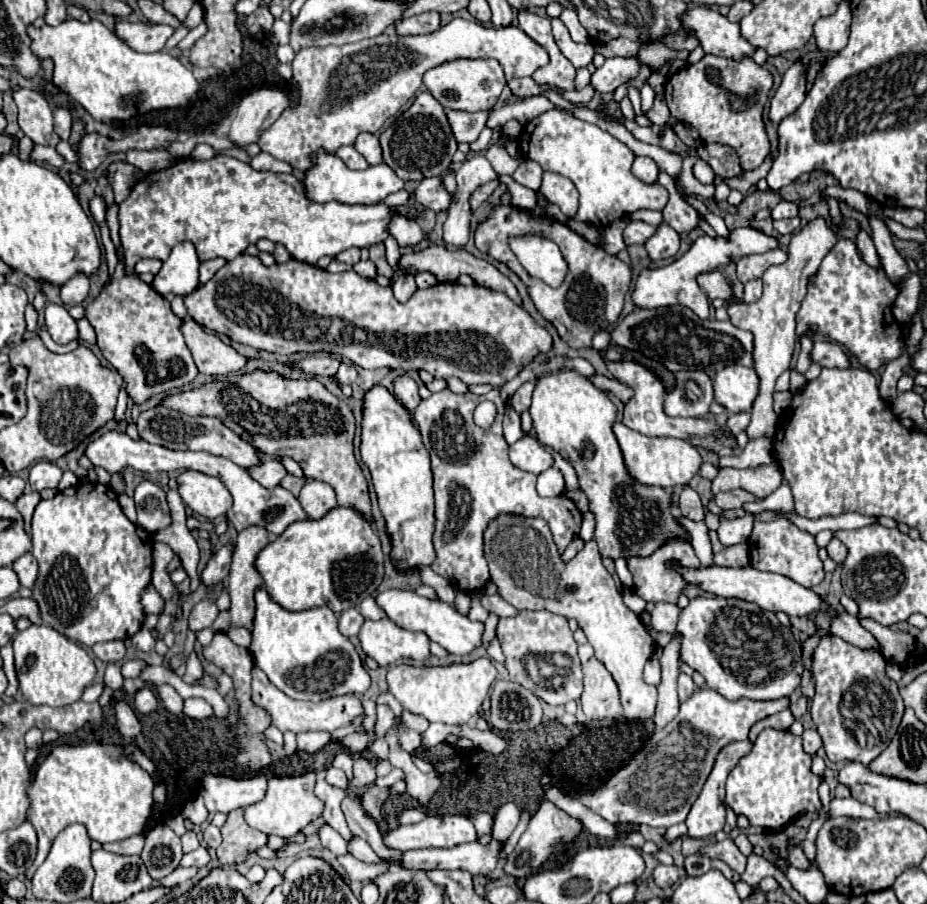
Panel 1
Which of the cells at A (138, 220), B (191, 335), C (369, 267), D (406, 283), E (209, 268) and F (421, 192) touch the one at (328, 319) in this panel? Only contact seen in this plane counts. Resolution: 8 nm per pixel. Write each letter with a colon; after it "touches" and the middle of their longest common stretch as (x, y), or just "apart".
A: touches (302, 261)
B: touches (203, 326)
C: touches (361, 275)
D: touches (400, 301)
E: touches (213, 275)
F: apart

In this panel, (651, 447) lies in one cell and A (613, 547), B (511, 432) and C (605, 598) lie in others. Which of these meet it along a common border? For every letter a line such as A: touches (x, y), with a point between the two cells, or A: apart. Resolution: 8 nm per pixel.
A: touches (627, 468)
B: apart
C: apart

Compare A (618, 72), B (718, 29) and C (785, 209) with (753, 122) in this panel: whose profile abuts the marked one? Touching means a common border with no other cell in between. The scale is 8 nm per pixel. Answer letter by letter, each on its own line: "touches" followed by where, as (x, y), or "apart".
A: apart
B: touches (727, 57)
C: apart

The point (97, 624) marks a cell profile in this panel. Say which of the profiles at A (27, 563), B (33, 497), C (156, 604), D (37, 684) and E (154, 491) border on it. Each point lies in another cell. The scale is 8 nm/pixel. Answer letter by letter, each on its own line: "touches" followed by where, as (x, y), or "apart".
A: touches (38, 568)
B: touches (32, 515)
C: touches (141, 600)
D: touches (65, 635)
E: touches (143, 528)

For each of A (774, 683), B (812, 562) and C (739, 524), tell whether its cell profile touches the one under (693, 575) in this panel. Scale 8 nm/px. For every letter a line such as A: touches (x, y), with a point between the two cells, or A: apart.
A: touches (728, 597)
B: touches (781, 575)
C: apart

